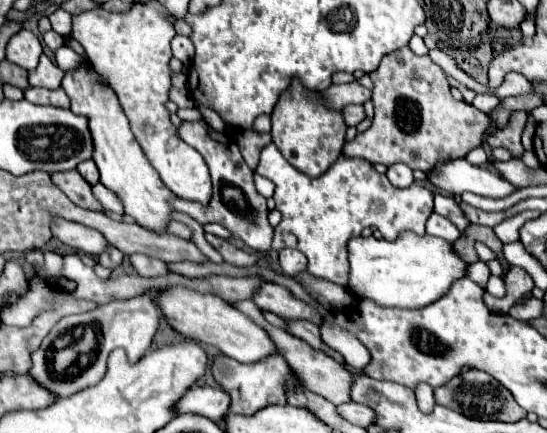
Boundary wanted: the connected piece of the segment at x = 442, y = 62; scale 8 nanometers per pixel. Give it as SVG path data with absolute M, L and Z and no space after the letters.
M439 49L429 50L429 56L436 64L438 64L445 72L450 74L455 80L473 89L476 93L489 92L487 85L476 82L467 73L462 71L456 64L455 60Z

